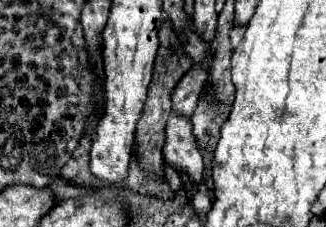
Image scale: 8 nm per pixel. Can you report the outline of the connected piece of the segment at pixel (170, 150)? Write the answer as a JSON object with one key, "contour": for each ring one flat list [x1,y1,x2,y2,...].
{"contour":[[169,116,169,124,165,126,163,156,173,168,179,168,189,174,195,184,201,182,203,160,197,142,193,140,193,124,189,124,187,116]]}

